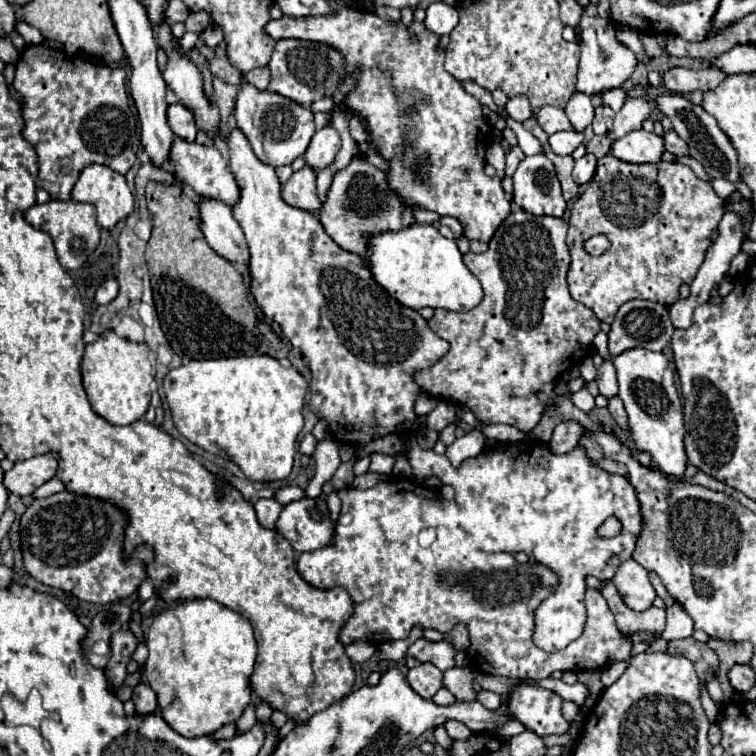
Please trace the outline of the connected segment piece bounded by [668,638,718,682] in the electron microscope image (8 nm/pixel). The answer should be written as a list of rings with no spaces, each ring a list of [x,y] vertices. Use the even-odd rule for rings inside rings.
[[[694,638],[672,640],[670,646],[668,646],[668,652],[692,660],[694,666],[696,666],[696,672],[698,672],[700,680],[708,682],[708,680],[716,678],[716,674],[718,674],[718,656],[704,642],[698,642]]]

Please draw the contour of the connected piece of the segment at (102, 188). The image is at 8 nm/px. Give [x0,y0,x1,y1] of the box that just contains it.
[72,164,134,228]

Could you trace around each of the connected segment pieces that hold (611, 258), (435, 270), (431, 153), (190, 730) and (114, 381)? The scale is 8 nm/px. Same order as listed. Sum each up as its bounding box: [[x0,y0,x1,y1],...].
[[568,154,750,324],[370,226,482,312],[264,8,510,242],[146,598,256,738],[82,328,154,426]]

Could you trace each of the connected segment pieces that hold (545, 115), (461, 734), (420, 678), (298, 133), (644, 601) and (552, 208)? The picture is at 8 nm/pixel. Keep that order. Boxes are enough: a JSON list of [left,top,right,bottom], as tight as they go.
[[536,106,572,134],[444,720,472,740],[408,664,444,700],[234,82,314,168],[612,558,656,612],[514,154,566,216]]

